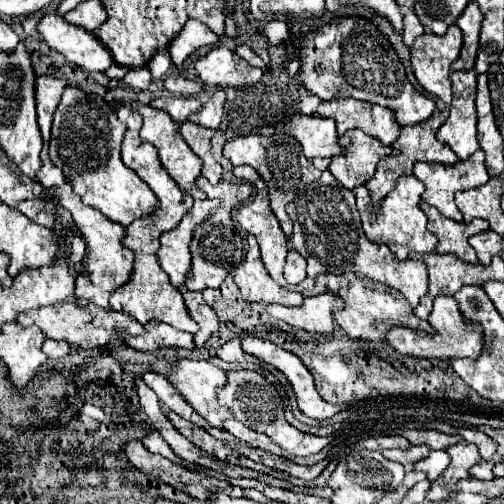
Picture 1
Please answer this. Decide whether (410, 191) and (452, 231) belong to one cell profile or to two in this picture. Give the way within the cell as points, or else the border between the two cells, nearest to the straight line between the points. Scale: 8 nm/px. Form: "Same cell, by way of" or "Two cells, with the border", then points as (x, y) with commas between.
Two cells, with the border (422, 200), (420, 208), (427, 216), (427, 229), (438, 239), (435, 250)

